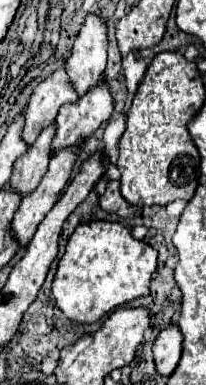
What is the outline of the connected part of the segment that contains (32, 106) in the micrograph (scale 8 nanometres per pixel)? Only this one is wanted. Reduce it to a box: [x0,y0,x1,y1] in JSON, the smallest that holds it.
[21,67,77,147]

